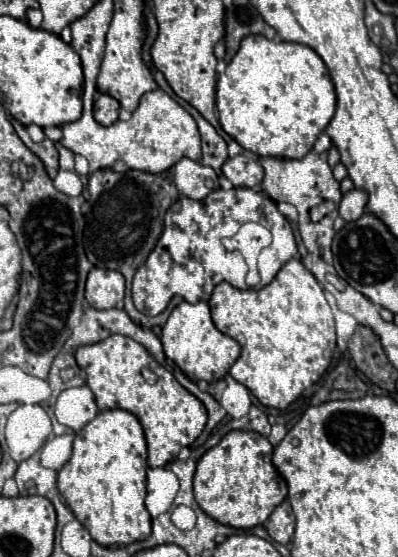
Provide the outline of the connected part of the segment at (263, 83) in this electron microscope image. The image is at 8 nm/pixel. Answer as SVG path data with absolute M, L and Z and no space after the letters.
M249 35L217 79L215 107L223 131L259 157L301 159L335 113L335 89L323 59L307 45Z

